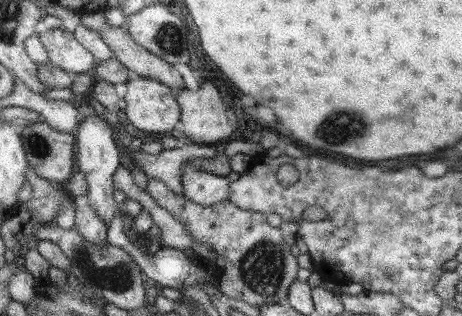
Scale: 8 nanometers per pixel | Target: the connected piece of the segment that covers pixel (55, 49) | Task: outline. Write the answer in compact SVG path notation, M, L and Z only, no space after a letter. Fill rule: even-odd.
M63 28L47 30L42 40L56 66L73 73L93 73L95 55L77 41L75 33Z

